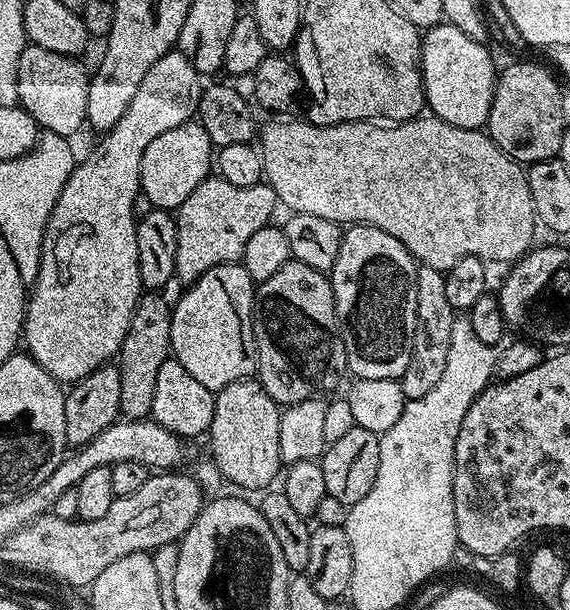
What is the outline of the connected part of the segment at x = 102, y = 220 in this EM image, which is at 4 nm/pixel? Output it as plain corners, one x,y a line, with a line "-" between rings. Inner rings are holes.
172,51
161,55
161,59
145,71
145,79
141,79
141,87
137,87
137,95
133,95
133,103
129,103
125,115
121,115
121,119
102,136
99,146
76,164
49,215
41,247
41,267
25,301
21,341
24,346
27,344
26,352
33,360
45,367
57,382
80,381
108,364
118,354
129,331
133,311
139,306
144,292
141,271
137,267
135,230
135,196
138,198
141,193
141,155
145,155
145,147
149,147
157,135
181,127
198,114
199,100
205,88
204,82
199,80
201,74
185,54

